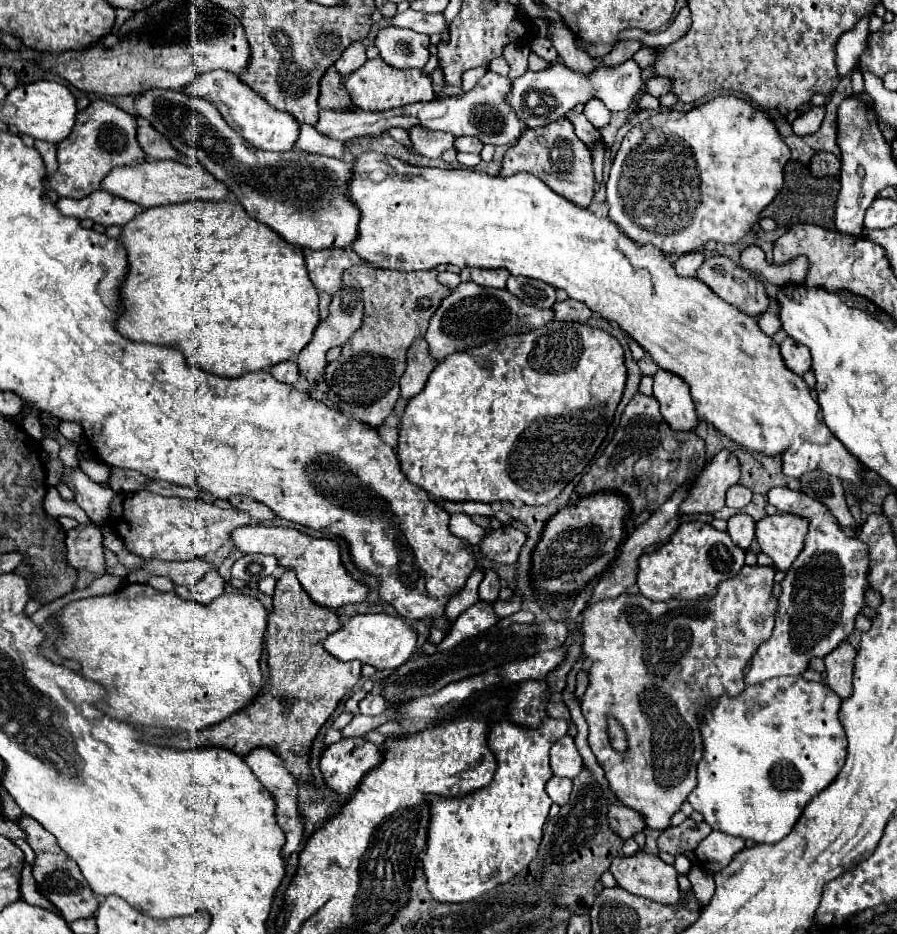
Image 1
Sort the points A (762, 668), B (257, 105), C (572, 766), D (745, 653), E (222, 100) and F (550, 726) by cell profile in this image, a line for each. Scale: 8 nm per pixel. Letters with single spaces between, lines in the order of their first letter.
A
B E
C
D
F

